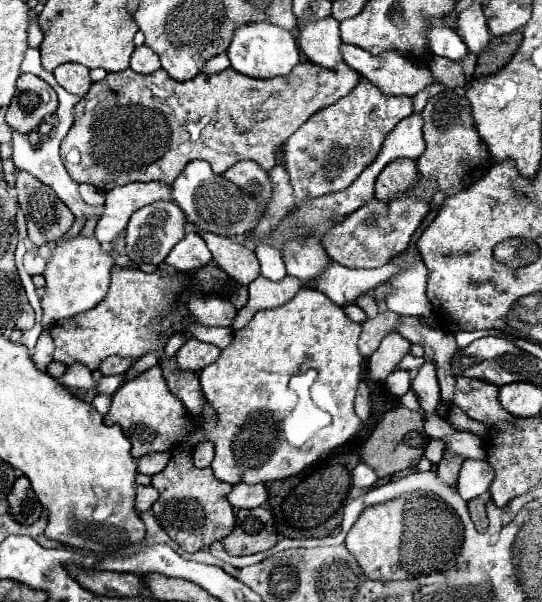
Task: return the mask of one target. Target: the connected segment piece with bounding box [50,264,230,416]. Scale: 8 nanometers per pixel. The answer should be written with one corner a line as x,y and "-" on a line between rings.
208,264
208,270
212,272
210,290
204,288
204,282
198,278
196,272
164,272
160,268
156,268
154,272
142,272
138,268
114,266
110,276
110,288
104,300
96,304
96,308
82,312
80,316
72,316
68,320
60,320
50,328
50,334
56,344
54,358
68,366
80,362
86,364
90,370
98,370
100,362
108,356
138,360
144,354
154,352
158,356
158,366
162,368
162,376
170,392
174,392
182,400
182,404
188,408
192,416
200,416
204,410
204,398
198,376
192,370
182,370
176,364
176,358
166,358
164,348
176,324
196,322
196,318
190,314
186,306
192,296
226,296
228,288
224,286
228,286
230,278
220,272
216,274
218,266
214,264

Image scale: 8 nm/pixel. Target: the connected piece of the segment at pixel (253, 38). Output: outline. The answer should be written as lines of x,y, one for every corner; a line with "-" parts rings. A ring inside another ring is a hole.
250,22
236,28
226,54
230,58
230,66
236,72
252,78
286,76
300,62
300,50
296,46
294,36
288,30
274,26
270,22

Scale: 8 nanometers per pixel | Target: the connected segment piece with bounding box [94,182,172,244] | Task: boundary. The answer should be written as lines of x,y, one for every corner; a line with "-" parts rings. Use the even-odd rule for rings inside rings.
132,182
114,188
106,194
106,204
100,222
96,224
96,240
106,244
124,232
132,212
154,204
158,200
172,200
172,186
166,182

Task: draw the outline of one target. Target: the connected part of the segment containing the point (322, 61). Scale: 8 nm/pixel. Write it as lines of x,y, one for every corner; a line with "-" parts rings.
326,18
326,20
312,22
308,26
306,24
302,26
298,44
312,64
334,70
340,62
344,62
340,52
342,40
340,40
338,24
340,22
334,18

